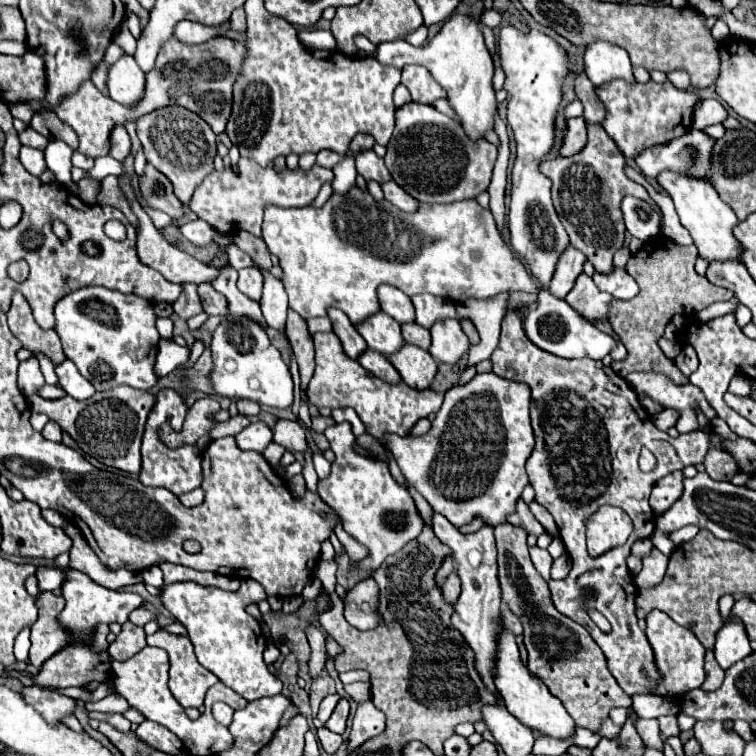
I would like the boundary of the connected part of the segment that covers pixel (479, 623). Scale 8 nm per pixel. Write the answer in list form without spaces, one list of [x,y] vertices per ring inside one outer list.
[[[433,511],[431,529],[445,545],[449,545],[453,549],[455,561],[457,561],[457,573],[459,573],[461,585],[463,585],[461,595],[455,603],[453,625],[461,631],[465,641],[475,651],[477,667],[479,667],[479,673],[481,673],[487,689],[495,691],[493,667],[495,667],[495,641],[497,641],[497,633],[501,629],[501,619],[499,619],[501,589],[499,589],[499,581],[497,581],[497,549],[495,549],[493,527],[481,527],[477,533],[463,535],[443,515]]]

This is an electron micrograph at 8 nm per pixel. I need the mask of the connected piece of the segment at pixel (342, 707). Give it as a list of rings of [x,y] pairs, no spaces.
[[[341,699],[331,715],[331,719],[327,721],[327,729],[331,729],[333,733],[343,733],[347,727],[347,717],[349,717],[349,701]]]

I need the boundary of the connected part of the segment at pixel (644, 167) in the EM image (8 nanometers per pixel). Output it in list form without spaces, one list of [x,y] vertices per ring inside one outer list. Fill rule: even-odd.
[[[691,129],[683,137],[677,137],[669,143],[639,151],[635,163],[645,177],[657,177],[657,173],[671,169],[705,179],[713,143],[715,139],[707,137],[703,131]]]

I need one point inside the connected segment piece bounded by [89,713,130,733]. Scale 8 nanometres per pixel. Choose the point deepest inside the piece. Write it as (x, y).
(118, 721)

